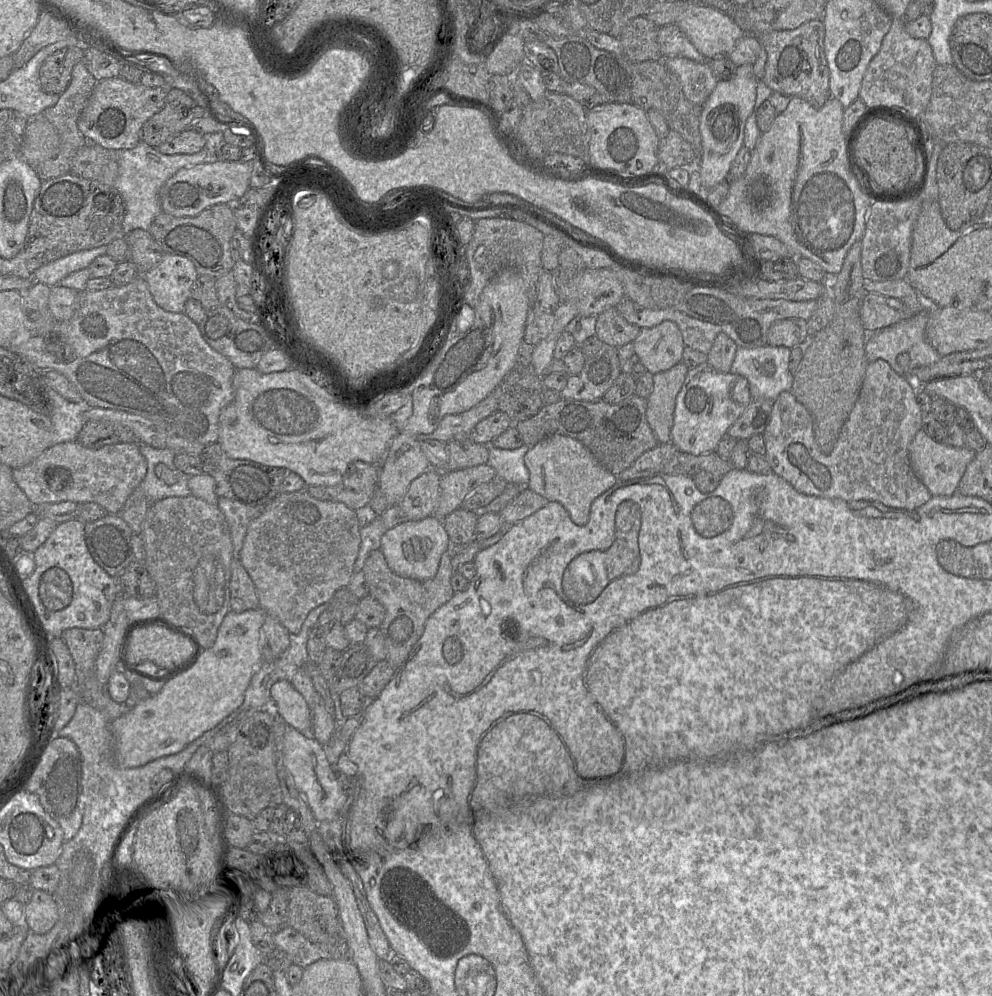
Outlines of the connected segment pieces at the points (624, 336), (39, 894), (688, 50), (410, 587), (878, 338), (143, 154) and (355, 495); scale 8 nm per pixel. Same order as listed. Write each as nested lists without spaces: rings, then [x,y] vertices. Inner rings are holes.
[[[615,307],[597,315],[596,336],[605,345],[618,349],[633,342],[640,330],[639,326],[629,323]]]
[[[35,890],[33,892],[30,902],[24,905],[24,915],[22,923],[26,924],[29,930],[40,933],[47,932],[55,928],[58,919],[58,907],[52,894],[43,890]]]
[[[676,24],[659,27],[657,42],[663,59],[684,57],[699,63],[707,61]]]
[[[380,549],[369,553],[362,571],[369,588],[369,595],[385,608],[385,617],[379,628],[385,643],[385,660],[396,669],[405,661],[422,636],[426,620],[454,595],[451,578],[455,571],[451,565],[451,556],[448,551],[444,552],[435,577],[425,581],[395,574],[389,568]]]
[[[920,312],[909,319],[869,333],[865,344],[865,354],[868,362],[873,362],[877,359],[885,360],[898,375],[903,377],[909,375],[917,367],[936,363],[942,356],[926,337],[927,322],[928,312]],[[904,353],[910,356],[910,363],[907,366],[901,366],[897,362],[898,356]]]
[[[143,141],[132,149],[117,151],[118,176],[114,187],[122,195],[125,202],[125,216],[123,219],[123,235],[135,229],[148,231],[154,219],[162,212],[159,200],[159,191],[163,184],[182,168],[218,161],[219,158],[210,158],[205,147],[195,154],[165,155]]]
[[[355,462],[337,485],[308,486],[306,491],[317,500],[344,503],[356,511],[371,501],[378,485],[378,476],[377,465]]]

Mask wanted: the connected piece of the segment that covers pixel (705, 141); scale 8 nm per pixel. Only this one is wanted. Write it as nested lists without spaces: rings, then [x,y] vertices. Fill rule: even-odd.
[[[753,64],[741,65],[730,79],[717,81],[703,103],[699,124],[702,142],[699,173],[703,188],[714,187],[729,174],[732,162],[743,146],[745,122],[755,111],[758,81],[753,73]]]

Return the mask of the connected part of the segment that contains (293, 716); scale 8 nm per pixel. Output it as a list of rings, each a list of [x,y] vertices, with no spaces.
[[[285,680],[274,683],[270,690],[276,713],[285,721],[308,738],[314,738],[312,710],[304,697]]]

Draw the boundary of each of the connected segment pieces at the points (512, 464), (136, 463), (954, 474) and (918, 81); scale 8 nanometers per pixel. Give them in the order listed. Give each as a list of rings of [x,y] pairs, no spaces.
[[[526,444],[513,450],[490,446],[487,464],[496,471],[497,478],[525,488],[529,482],[529,471],[524,457],[529,448]]]
[[[75,441],[50,446],[30,464],[12,470],[16,484],[34,506],[45,503],[72,501],[77,504],[92,502],[103,507],[109,515],[120,515],[129,496],[140,486],[147,473],[146,460],[139,444],[118,443],[100,449],[90,449]]]
[[[922,428],[916,433],[909,445],[910,465],[932,496],[954,494],[968,464],[974,459],[975,455],[976,452],[967,447],[954,448],[935,441]]]
[[[892,18],[879,52],[870,61],[859,92],[867,109],[880,105],[901,106],[911,115],[922,117],[931,97],[933,72],[937,66],[927,40],[910,36],[904,19]]]

